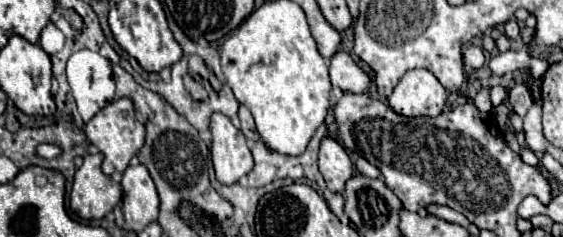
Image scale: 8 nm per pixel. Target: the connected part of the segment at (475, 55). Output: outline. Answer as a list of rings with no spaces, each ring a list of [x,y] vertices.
[[[470,45],[468,49],[464,49],[464,65],[468,67],[468,69],[480,69],[482,65],[484,65],[484,53],[482,53],[482,49],[480,47],[474,47],[474,45]]]

